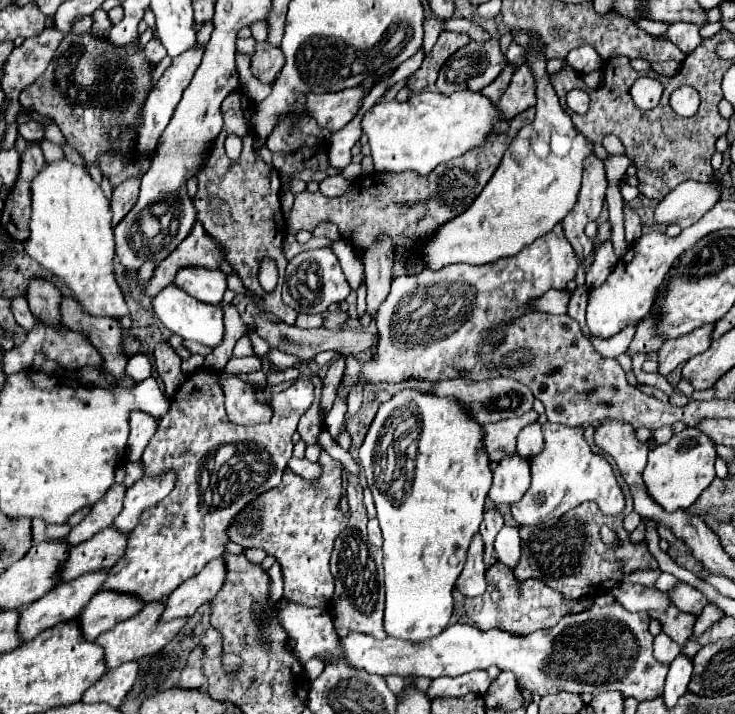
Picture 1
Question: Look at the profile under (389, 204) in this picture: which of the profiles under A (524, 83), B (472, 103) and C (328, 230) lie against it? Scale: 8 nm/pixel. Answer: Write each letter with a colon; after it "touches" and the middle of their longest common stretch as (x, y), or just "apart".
A: touches (522, 111)
B: touches (437, 164)
C: touches (330, 222)

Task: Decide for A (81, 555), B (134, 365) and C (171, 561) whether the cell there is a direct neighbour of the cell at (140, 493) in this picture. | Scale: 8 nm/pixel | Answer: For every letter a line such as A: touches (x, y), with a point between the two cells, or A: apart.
A: touches (120, 530)
B: apart
C: touches (163, 498)

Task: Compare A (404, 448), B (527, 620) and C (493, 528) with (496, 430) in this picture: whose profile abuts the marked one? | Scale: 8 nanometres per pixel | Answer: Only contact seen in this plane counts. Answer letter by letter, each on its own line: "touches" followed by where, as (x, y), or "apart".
A: touches (485, 444)
B: apart
C: apart

